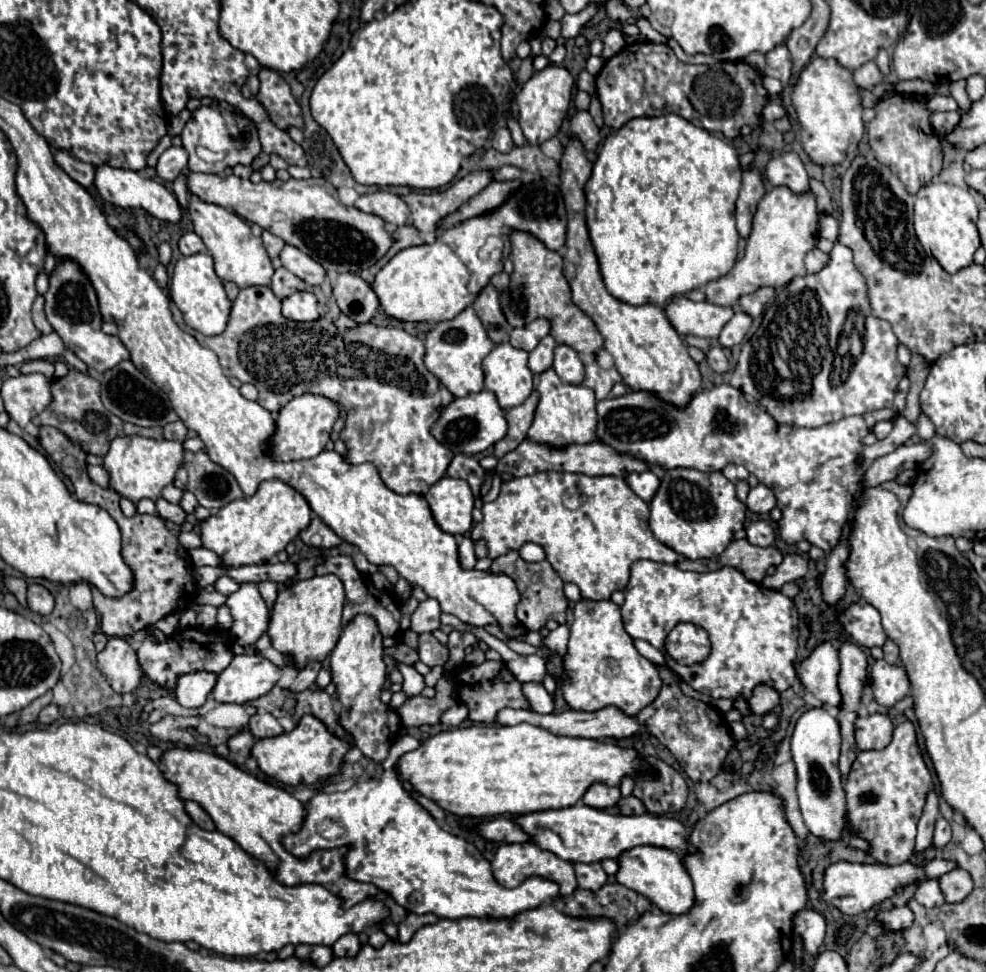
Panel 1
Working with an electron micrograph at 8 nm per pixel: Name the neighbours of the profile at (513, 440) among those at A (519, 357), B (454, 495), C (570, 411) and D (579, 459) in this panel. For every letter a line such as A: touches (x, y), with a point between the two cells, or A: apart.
A: touches (521, 402)
B: apart
C: touches (534, 412)
D: touches (513, 448)

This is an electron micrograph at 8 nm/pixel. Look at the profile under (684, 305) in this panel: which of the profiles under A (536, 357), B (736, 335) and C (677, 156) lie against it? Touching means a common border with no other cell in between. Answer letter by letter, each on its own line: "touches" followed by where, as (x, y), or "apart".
A: apart
B: touches (725, 324)
C: touches (672, 297)

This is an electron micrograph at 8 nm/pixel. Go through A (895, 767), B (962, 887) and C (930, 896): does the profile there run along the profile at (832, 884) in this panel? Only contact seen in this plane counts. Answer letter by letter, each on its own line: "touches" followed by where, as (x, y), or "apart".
A: touches (893, 865)
B: touches (946, 872)
C: touches (926, 879)

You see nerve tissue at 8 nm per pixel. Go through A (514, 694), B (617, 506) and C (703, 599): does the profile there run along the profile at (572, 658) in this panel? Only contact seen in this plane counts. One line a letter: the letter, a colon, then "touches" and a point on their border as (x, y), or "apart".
A: apart
B: touches (595, 600)
C: touches (623, 624)

